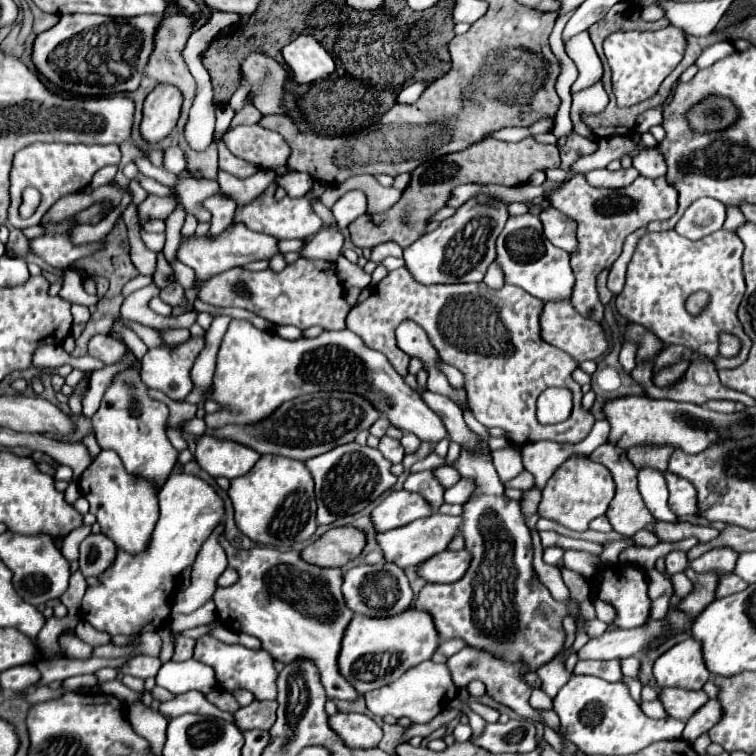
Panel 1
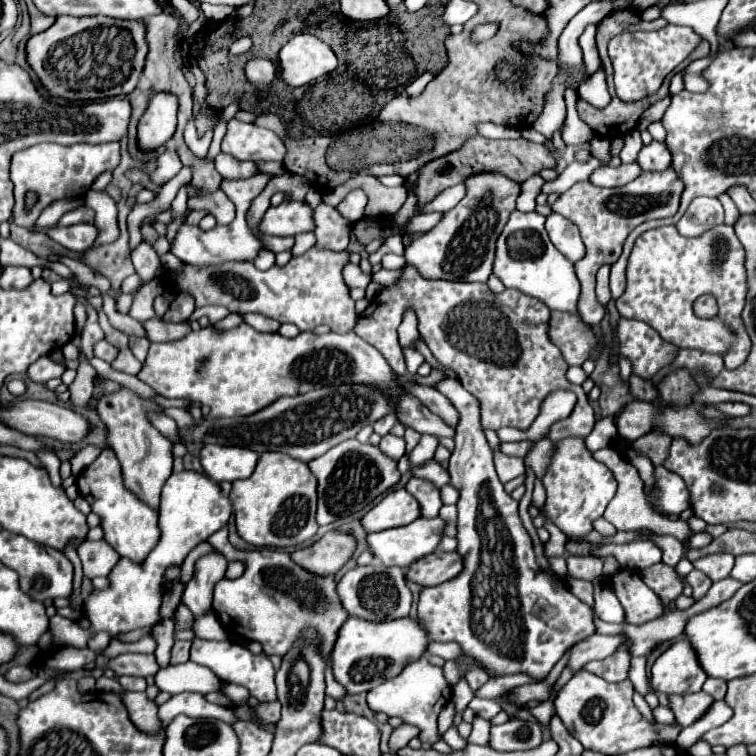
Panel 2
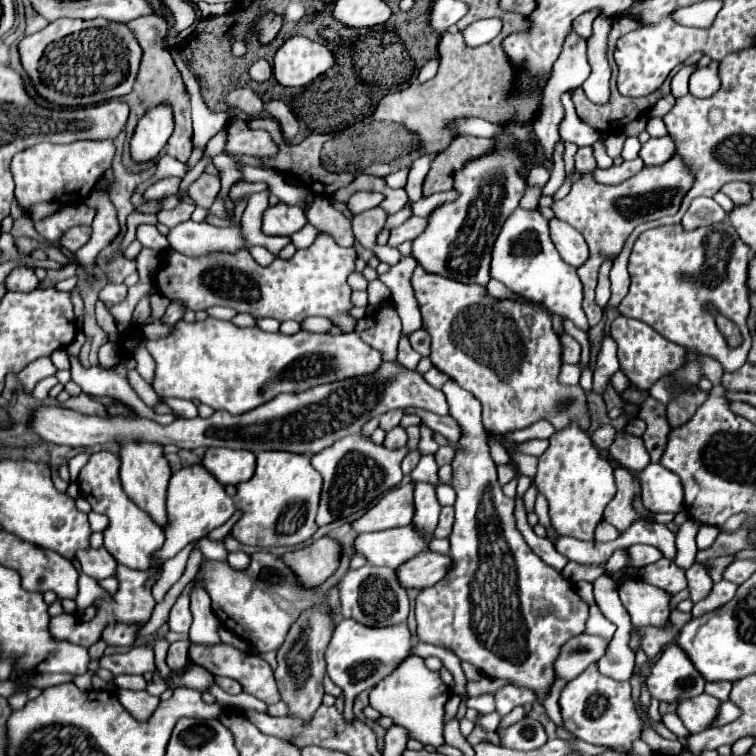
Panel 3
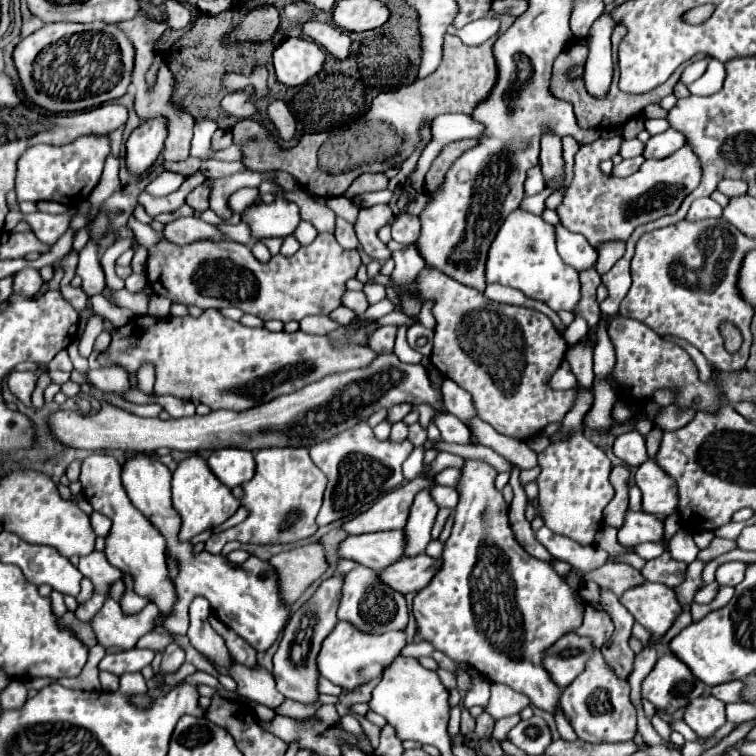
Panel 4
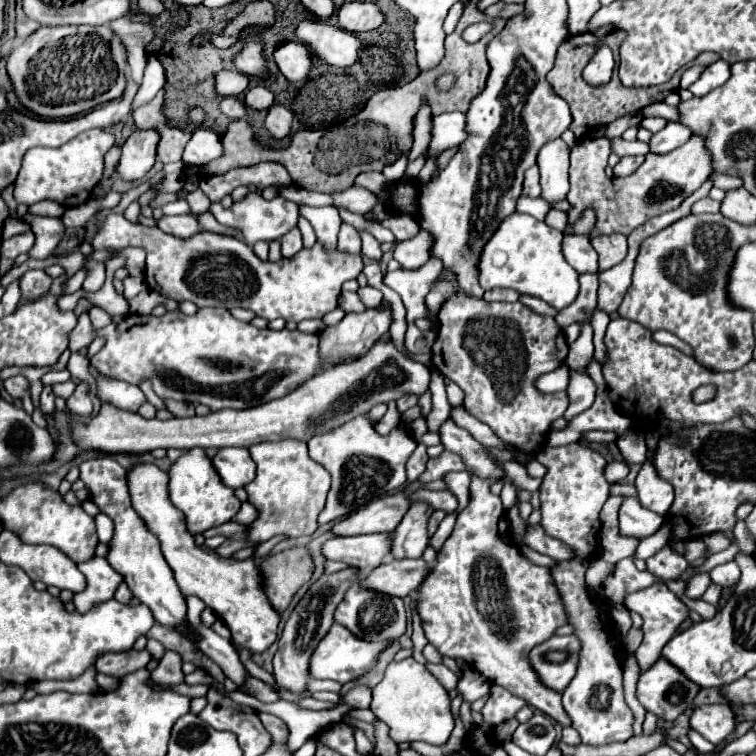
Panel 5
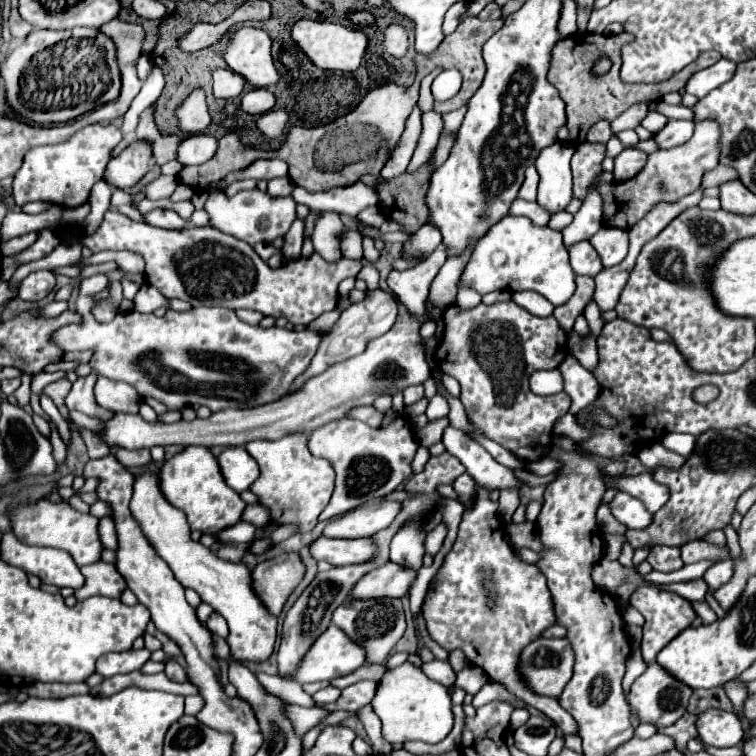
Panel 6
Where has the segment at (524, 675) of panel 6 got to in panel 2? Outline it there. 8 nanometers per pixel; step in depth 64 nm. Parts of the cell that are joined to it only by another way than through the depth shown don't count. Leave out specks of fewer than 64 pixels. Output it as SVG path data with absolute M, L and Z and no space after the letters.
M592 634L580 642L576 642L570 648L570 656L568 656L568 668L572 672L580 672L588 662L592 660L602 660L608 658L622 642L626 642L630 646L628 636L616 634L616 636L602 636L602 634Z

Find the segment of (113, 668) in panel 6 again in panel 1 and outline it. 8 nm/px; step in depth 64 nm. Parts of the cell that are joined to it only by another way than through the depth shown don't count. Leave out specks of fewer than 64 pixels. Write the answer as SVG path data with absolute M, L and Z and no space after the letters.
M132 656L126 664L120 666L120 674L130 674L130 676L146 680L150 676L156 676L160 666L162 662L154 656Z

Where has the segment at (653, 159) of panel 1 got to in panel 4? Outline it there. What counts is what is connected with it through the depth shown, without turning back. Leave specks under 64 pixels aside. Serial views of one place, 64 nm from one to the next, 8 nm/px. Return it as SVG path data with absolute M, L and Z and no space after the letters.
M668 128L666 132L656 134L656 136L652 136L652 138L646 142L644 158L666 158L666 156L670 156L672 152L676 152L678 148L682 148L684 144L686 144L684 134L680 134L678 130Z

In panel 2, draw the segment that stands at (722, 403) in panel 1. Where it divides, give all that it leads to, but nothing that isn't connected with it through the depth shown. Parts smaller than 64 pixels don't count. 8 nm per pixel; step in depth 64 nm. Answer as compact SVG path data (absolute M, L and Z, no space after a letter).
M726 402L726 404L720 404L718 406L724 414L730 414L730 416L746 416L746 414L750 414L750 406L746 406L746 404L738 404L738 402Z

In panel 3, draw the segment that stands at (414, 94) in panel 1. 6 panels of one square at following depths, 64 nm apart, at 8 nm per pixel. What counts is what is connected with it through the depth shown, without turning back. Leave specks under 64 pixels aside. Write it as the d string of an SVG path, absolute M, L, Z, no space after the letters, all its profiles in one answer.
M430 58L430 60L422 66L422 70L420 70L420 74L418 74L418 82L422 84L422 82L430 80L430 78L436 74L436 70L438 70L438 60L436 60L436 58Z

